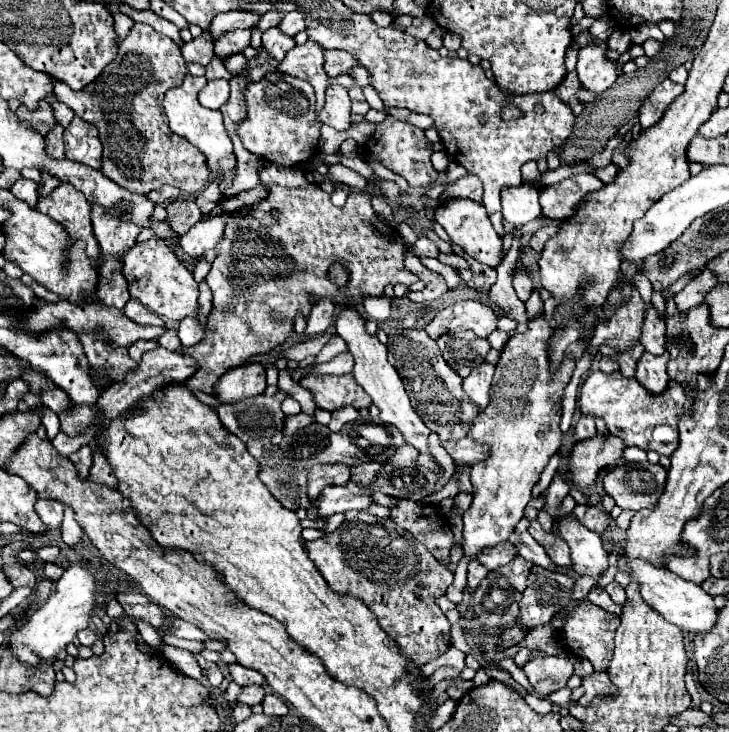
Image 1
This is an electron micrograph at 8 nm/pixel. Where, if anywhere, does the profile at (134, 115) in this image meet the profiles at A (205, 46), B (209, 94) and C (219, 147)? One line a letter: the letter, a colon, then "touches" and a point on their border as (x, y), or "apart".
A: touches (182, 55)
B: apart
C: touches (182, 135)

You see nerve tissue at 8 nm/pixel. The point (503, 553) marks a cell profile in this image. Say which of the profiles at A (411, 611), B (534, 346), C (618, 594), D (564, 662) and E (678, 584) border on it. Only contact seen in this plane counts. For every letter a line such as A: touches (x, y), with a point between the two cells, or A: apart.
A: apart
B: touches (490, 547)
C: apart
D: apart
E: apart

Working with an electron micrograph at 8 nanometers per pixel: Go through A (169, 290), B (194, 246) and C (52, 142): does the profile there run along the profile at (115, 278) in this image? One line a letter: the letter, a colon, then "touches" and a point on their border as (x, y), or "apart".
A: touches (126, 280)
B: apart
C: apart

